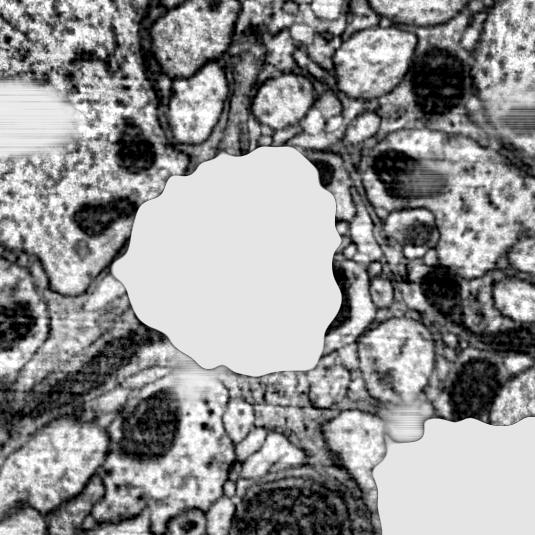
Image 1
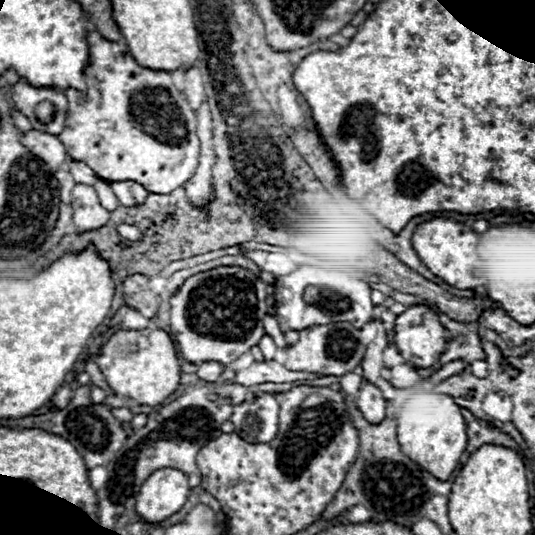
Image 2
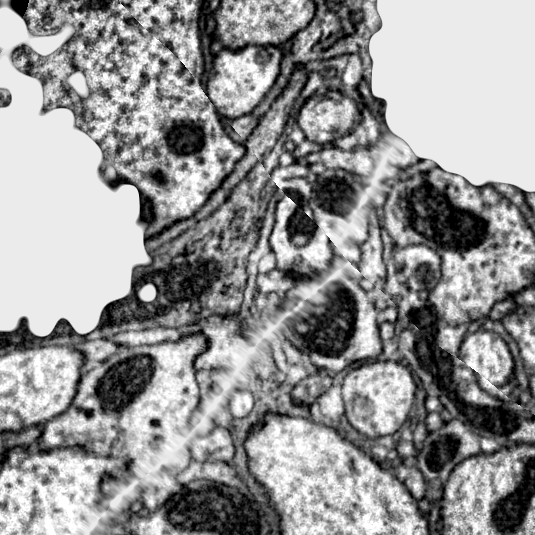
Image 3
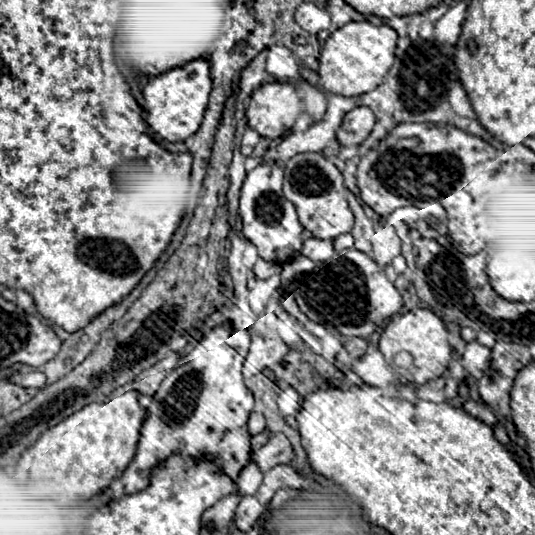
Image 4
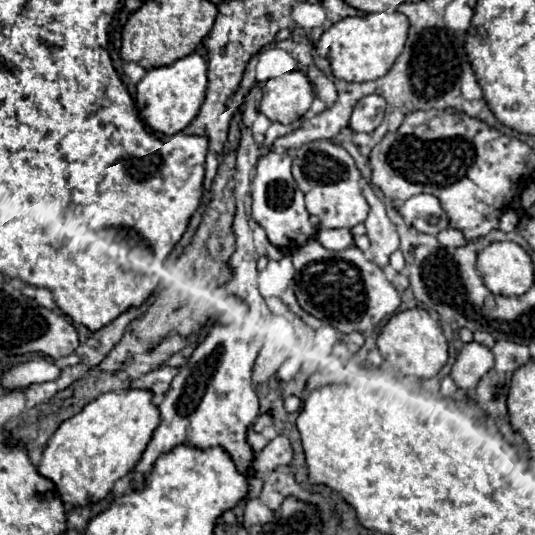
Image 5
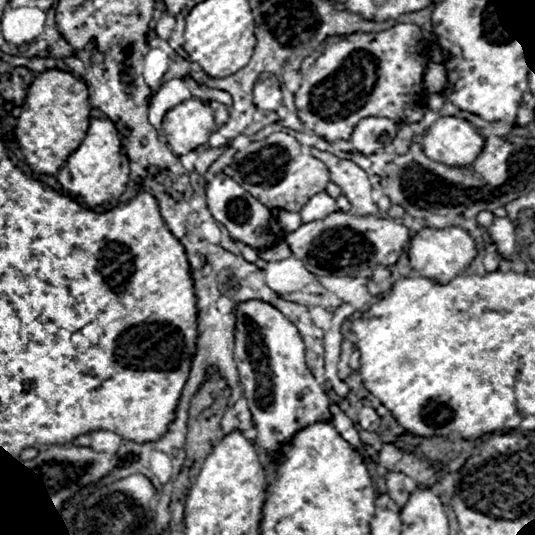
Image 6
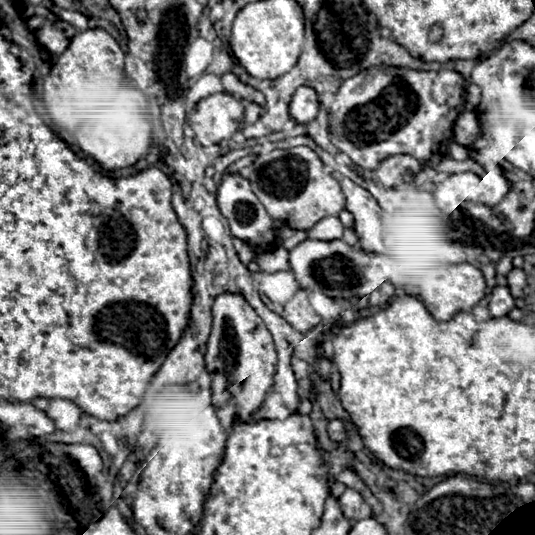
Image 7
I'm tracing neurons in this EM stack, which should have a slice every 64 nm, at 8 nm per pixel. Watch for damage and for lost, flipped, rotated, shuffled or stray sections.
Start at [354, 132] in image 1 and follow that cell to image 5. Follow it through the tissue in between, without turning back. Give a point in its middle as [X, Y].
[368, 115]

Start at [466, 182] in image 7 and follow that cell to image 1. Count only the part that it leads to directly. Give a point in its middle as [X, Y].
[517, 300]

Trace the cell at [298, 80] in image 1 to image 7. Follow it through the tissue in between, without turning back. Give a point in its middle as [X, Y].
[215, 119]

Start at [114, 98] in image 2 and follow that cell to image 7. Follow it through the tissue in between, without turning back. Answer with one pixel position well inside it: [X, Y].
[241, 357]

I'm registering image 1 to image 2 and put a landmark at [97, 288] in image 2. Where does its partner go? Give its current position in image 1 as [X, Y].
[339, 424]

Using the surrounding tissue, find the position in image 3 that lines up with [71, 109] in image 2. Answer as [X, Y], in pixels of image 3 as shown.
[111, 476]

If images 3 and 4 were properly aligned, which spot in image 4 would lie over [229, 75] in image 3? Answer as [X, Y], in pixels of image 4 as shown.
[165, 105]

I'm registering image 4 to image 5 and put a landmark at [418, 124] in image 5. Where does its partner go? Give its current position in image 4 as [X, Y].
[408, 138]

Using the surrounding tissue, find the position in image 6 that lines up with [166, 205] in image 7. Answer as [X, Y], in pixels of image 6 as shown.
[160, 221]

